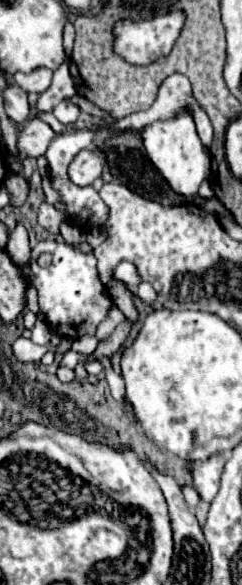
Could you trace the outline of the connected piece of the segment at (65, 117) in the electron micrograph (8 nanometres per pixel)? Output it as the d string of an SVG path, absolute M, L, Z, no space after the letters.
M67 98L67 100L63 100L63 102L53 110L53 114L55 114L57 120L61 120L63 124L73 124L73 122L79 118L81 110L79 110L77 104L71 102L71 98Z

